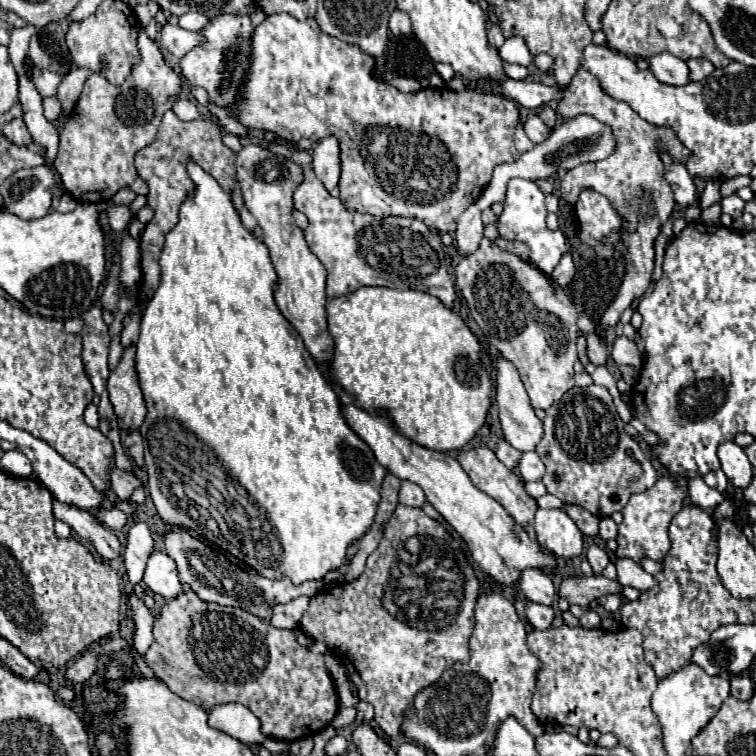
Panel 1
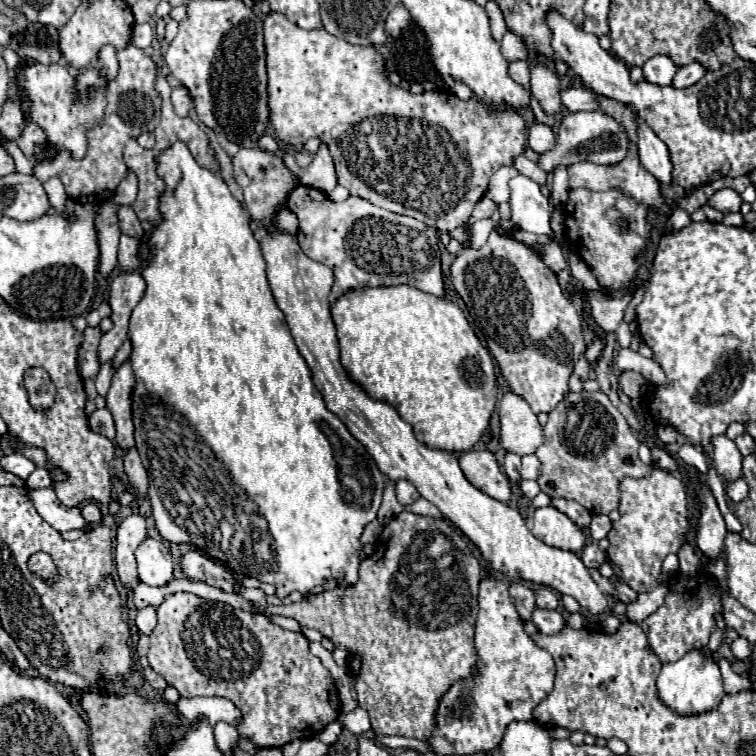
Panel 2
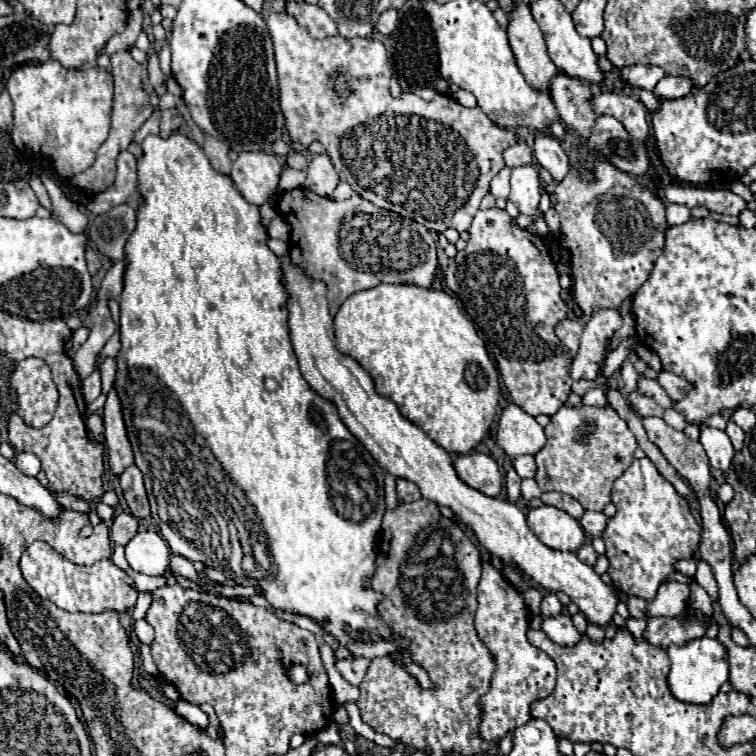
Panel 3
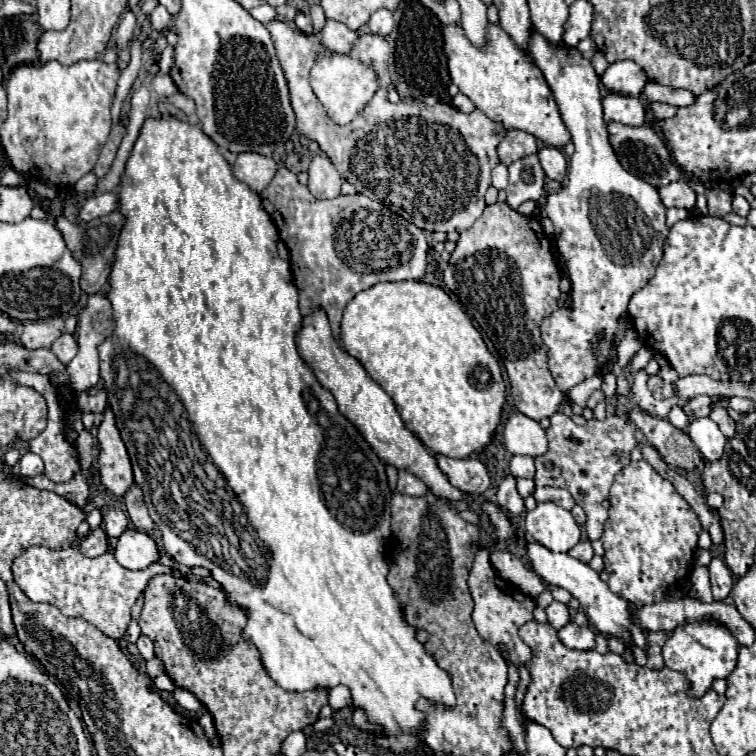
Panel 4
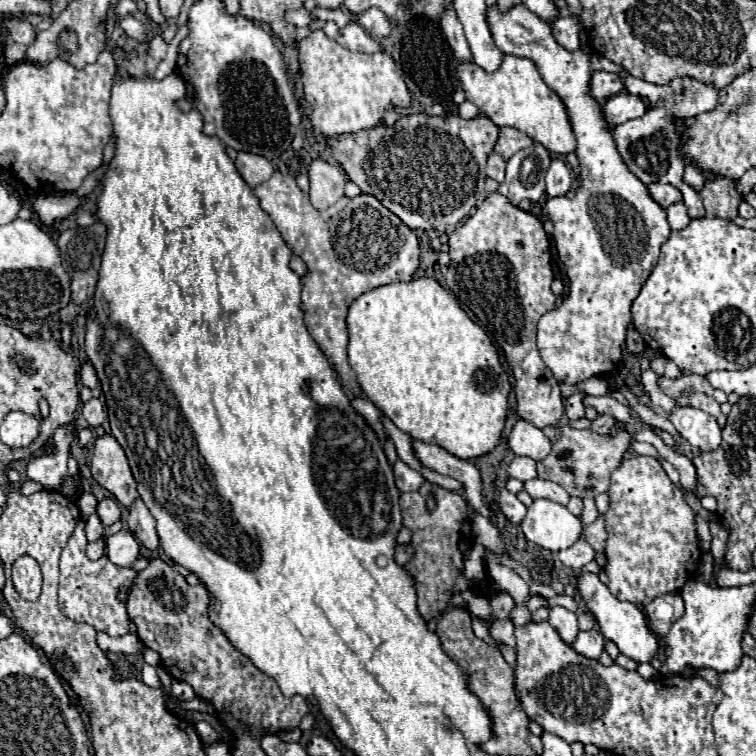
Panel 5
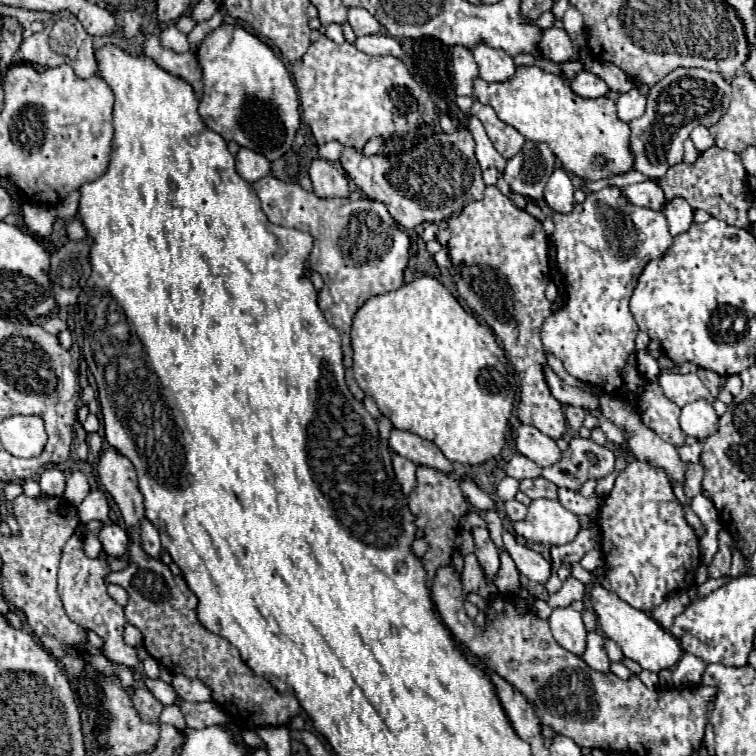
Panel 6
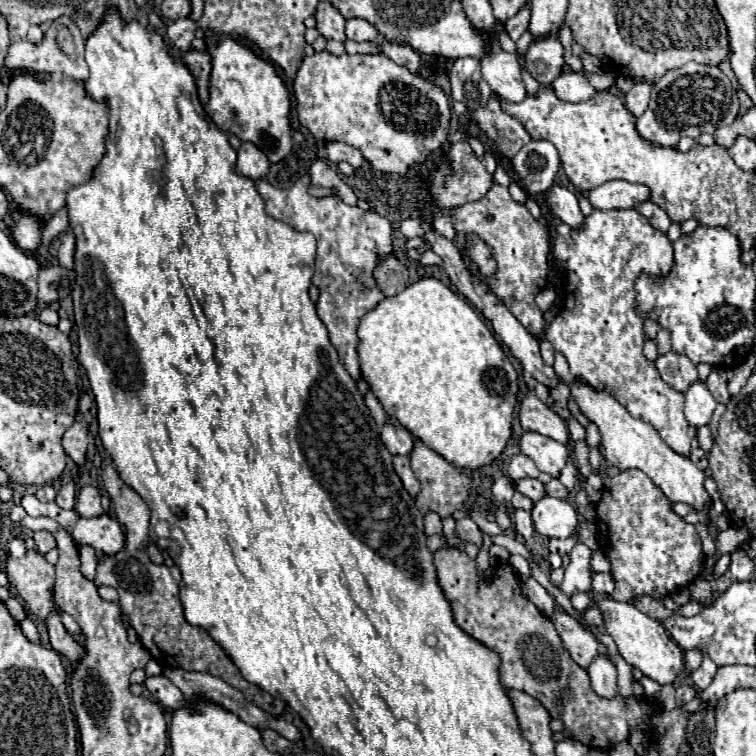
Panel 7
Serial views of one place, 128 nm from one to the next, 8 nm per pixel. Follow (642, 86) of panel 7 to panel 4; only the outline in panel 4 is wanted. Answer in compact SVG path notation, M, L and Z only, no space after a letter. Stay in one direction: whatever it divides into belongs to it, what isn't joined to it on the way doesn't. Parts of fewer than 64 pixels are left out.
M610 92L602 100L602 106L604 106L604 120L606 122L620 122L626 126L642 126L644 124L646 108L640 102L640 98Z

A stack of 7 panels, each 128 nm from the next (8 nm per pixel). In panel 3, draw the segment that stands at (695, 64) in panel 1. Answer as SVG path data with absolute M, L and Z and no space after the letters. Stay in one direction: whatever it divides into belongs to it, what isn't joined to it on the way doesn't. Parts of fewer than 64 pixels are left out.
M664 76L664 80L660 80L660 84L654 88L654 94L658 98L682 98L692 90L692 80L684 78L684 76Z

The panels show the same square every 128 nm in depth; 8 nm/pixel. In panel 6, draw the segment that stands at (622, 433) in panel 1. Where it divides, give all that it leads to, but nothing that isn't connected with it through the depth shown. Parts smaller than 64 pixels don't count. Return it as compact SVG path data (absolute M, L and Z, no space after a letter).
M574 436L570 440L570 446L566 452L562 452L562 458L560 462L548 466L548 468L542 468L542 476L550 482L554 482L556 486L560 488L570 488L570 490L580 490L582 484L586 480L600 480L608 474L614 472L614 450L608 448L608 446L600 446L596 444L592 438L582 438L582 436Z

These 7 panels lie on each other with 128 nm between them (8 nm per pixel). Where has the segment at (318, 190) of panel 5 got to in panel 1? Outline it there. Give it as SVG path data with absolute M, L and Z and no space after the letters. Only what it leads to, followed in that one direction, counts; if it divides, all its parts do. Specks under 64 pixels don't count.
M328 136L324 140L320 140L312 152L312 166L316 176L324 182L324 186L328 190L338 186L340 180L340 148L338 148L338 140L334 136Z

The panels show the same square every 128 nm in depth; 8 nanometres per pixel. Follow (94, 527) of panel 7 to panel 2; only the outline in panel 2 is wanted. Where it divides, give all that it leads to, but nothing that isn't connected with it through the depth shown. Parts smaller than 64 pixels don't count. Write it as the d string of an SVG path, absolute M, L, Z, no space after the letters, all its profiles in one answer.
M146 538L144 544L136 550L136 560L138 560L138 572L140 580L148 586L166 586L168 582L174 580L172 568L174 568L174 558L170 554L168 544Z

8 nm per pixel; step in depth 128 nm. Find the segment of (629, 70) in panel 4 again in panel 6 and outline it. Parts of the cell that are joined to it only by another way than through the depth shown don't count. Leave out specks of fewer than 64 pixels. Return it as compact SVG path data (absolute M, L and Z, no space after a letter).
M584 70L570 86L578 96L584 96L584 98L598 98L598 96L606 96L610 92L608 84L600 76L592 74L590 70Z

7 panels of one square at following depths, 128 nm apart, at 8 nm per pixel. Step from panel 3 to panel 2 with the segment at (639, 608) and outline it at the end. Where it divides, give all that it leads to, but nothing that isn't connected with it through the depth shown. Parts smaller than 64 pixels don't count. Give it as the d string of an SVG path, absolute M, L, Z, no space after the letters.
M614 582L614 592L616 592L616 598L618 598L620 602L624 602L624 604L636 600L636 596L638 596L638 594L636 594L628 584L624 584L624 582Z

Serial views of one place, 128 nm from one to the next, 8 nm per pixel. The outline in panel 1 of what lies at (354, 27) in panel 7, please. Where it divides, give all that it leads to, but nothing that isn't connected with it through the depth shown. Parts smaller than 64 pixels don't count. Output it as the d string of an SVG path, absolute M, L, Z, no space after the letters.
M394 10L392 16L390 16L390 32L392 32L394 36L408 36L408 34L412 34L410 16L408 16L406 12Z

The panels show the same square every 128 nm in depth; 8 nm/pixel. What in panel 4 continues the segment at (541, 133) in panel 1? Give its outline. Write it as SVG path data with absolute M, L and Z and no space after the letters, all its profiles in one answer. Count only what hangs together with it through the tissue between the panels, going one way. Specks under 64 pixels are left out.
M544 146L538 150L538 158L540 158L540 164L548 178L558 180L558 182L564 180L566 172L568 172L568 162L566 162L566 156L558 148Z

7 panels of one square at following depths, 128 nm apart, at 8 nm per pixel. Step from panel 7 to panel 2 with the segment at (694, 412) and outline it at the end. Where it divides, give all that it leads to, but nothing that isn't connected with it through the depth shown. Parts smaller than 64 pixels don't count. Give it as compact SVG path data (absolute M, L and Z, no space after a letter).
M714 436L712 442L714 442L712 460L716 472L728 482L738 480L742 476L742 456L736 444L728 436Z

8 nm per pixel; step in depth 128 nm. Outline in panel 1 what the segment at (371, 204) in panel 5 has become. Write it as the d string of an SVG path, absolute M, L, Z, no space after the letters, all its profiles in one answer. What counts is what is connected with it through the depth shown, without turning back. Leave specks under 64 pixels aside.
M304 166L304 182L294 192L294 208L308 216L310 226L304 230L304 236L310 250L328 270L328 298L350 294L362 286L388 286L420 290L440 298L448 308L454 306L456 288L448 276L442 240L424 222L416 218L348 212L338 198L330 196L312 166Z

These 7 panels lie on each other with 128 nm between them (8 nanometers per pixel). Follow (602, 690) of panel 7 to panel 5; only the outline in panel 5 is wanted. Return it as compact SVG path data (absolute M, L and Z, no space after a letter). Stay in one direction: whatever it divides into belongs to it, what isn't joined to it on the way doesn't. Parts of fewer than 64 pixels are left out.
M596 628L588 632L578 632L576 640L572 642L572 648L586 658L600 658L600 652L604 650L604 638Z

